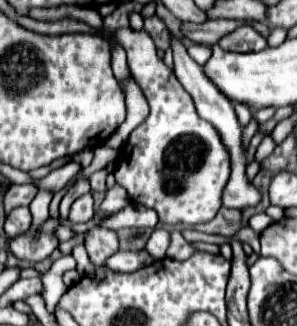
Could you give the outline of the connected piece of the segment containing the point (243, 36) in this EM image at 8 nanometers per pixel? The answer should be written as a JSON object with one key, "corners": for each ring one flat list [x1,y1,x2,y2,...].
{"corners":[[243,26,243,28,237,28,235,32,227,34,225,38,221,38,219,46,223,50,231,50,231,52,257,52,267,46,267,40,253,28]]}

